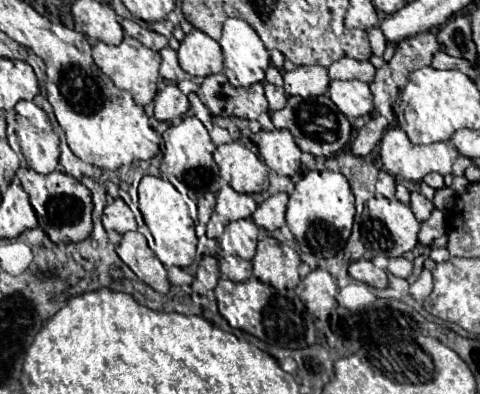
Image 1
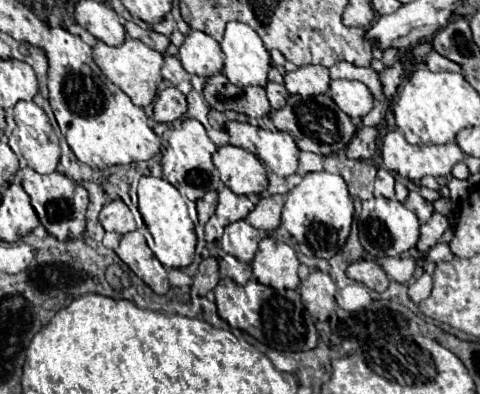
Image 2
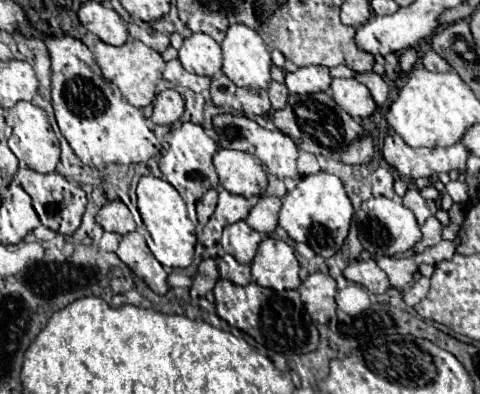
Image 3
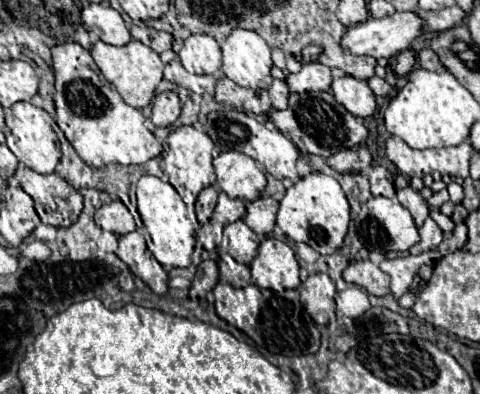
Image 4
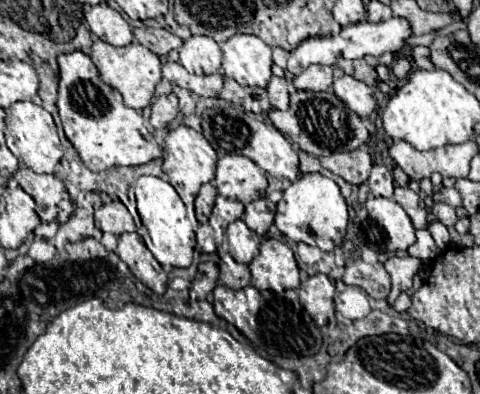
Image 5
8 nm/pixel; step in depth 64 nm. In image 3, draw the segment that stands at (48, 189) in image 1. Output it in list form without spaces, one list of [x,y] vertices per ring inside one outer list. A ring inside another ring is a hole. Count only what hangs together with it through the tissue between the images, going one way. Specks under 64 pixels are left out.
[[[20,168],[16,172],[16,178],[18,178],[20,186],[30,194],[32,206],[34,206],[34,210],[40,216],[40,222],[44,226],[52,228],[58,234],[74,234],[74,230],[80,226],[80,220],[82,220],[82,214],[86,208],[86,194],[76,182],[66,180],[58,172],[40,174],[40,172],[30,170],[30,168]]]

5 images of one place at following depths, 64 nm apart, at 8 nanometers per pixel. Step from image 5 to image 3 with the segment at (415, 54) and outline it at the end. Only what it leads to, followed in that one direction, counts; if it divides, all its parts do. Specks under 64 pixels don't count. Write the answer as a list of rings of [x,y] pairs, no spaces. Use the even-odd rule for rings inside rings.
[[[428,50],[428,52],[424,54],[422,64],[424,64],[424,68],[430,70],[430,72],[450,72],[450,70],[452,70],[452,66],[450,66],[444,58],[440,58],[434,50]]]

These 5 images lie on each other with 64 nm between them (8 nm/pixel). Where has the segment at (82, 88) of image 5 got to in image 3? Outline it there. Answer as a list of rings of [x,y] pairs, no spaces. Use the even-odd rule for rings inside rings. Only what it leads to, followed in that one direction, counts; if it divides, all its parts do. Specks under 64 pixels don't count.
[[[50,36],[46,38],[46,46],[52,58],[52,106],[56,122],[84,164],[104,168],[110,162],[134,164],[160,154],[160,140],[148,128],[142,110],[130,106],[120,90],[102,78],[92,52],[80,40],[72,36]]]

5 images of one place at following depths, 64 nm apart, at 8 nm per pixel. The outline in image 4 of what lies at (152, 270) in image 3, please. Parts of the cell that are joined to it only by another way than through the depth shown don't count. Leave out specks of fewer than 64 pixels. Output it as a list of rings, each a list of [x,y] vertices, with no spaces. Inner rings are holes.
[[[130,232],[118,238],[116,256],[138,276],[152,292],[166,294],[168,290],[168,274],[146,248],[144,238],[138,232]]]

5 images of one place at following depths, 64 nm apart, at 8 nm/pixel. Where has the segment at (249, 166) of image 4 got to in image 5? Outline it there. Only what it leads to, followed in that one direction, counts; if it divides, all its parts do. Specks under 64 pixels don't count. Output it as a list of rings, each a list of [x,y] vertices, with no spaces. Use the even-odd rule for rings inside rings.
[[[226,154],[216,164],[214,184],[216,184],[216,190],[220,196],[248,204],[248,202],[264,196],[266,176],[246,156]]]

